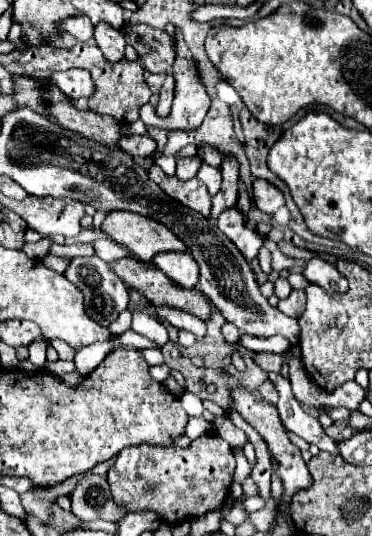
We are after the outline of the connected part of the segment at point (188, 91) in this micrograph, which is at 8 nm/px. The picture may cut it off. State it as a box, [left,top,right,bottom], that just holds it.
[139,31,209,129]

